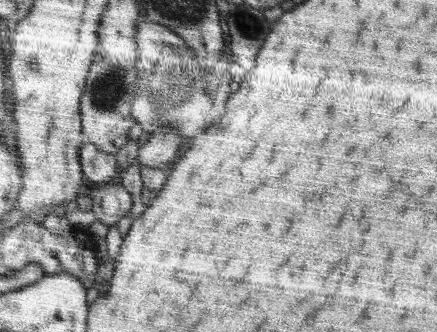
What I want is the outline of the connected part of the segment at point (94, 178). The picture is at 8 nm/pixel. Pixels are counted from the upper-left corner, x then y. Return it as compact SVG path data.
M87 142L81 149L82 166L88 181L94 183L109 183L116 177L116 155L97 148Z

